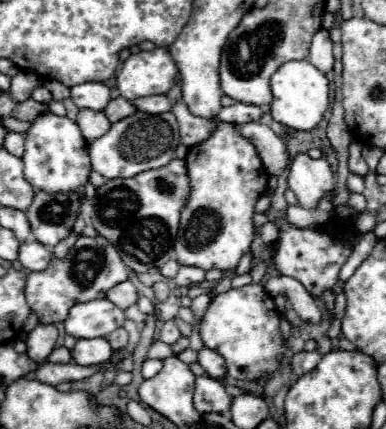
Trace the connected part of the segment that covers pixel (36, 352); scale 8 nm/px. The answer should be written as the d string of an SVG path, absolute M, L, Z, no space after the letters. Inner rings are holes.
M39 324L33 332L29 332L27 338L27 356L41 364L47 360L47 356L51 354L51 350L55 348L57 342L57 328L53 324Z

